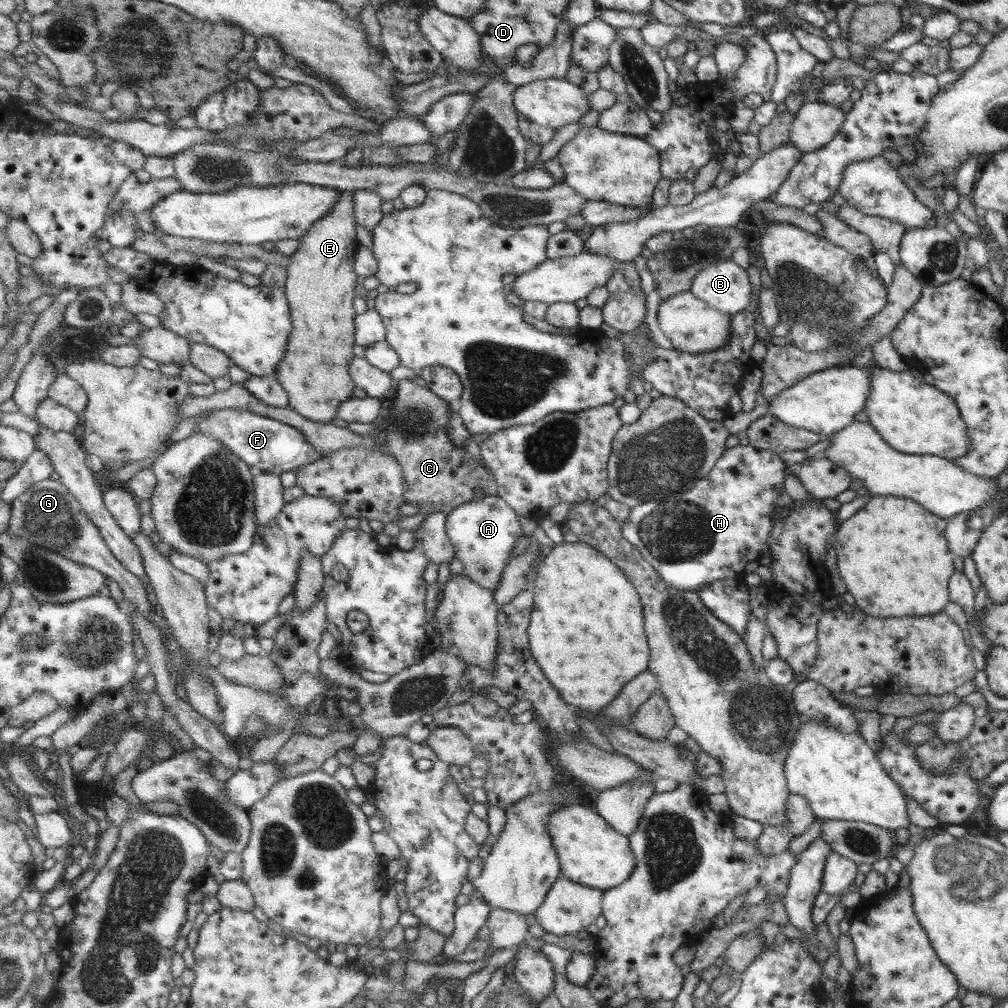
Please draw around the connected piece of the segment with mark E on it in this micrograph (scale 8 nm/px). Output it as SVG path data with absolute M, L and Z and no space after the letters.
M342 191L334 209L314 223L310 232L302 238L302 248L290 257L292 265L289 268L287 294L294 318L294 333L290 337L290 345L286 358L280 364L276 377L290 391L291 408L314 422L331 424L339 417L339 409L343 402L354 398L358 388L356 380L350 372L350 363L354 361L354 346L357 344L357 317L354 310L356 288L362 276L356 268L356 252L360 248L358 240L358 223L356 214L356 193Z

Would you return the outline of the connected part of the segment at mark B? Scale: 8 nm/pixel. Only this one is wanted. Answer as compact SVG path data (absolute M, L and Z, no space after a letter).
M734 260L704 266L692 280L690 292L714 310L730 315L742 312L752 301L747 269Z

